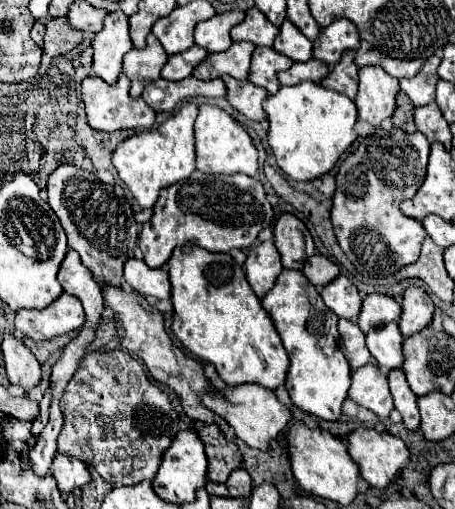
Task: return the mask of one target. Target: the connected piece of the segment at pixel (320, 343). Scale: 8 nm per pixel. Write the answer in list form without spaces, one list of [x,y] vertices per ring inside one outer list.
[[[283,269],[273,289],[261,299],[261,305],[273,319],[291,361],[285,387],[293,405],[319,419],[337,421],[341,417],[341,403],[351,385],[351,369],[341,349],[337,349],[339,333],[335,313],[331,325],[331,309],[327,309],[317,287],[311,285],[299,269]]]

